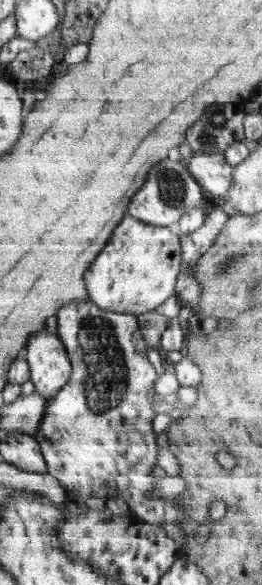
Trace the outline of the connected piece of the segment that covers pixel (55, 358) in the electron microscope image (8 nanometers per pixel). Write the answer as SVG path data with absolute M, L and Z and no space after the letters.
M42 329L30 337L26 348L26 360L31 369L31 382L37 388L38 392L47 399L54 397L56 393L59 393L70 382L73 371L71 359L66 350L66 345L64 345L64 341L60 339L58 332L53 334Z

